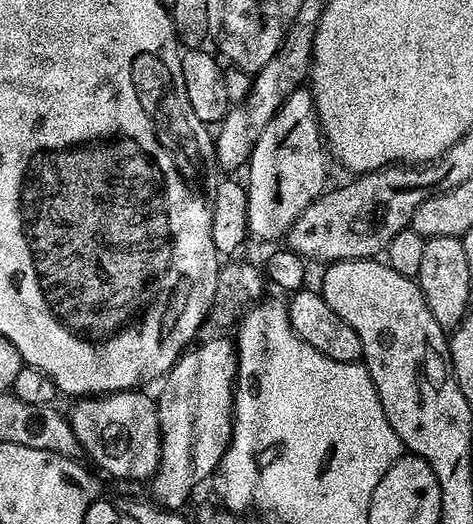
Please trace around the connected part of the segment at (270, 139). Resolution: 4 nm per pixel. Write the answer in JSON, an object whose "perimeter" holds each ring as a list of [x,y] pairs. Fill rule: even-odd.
{"perimeter":[[[308,88],[295,90],[282,108],[278,108],[274,120],[266,124],[266,132],[258,136],[258,144],[254,144],[254,152],[246,163],[249,235],[260,242],[283,239],[298,216],[302,216],[305,208],[329,185],[328,162],[330,151],[320,129],[320,115],[312,103],[312,91]]]}

